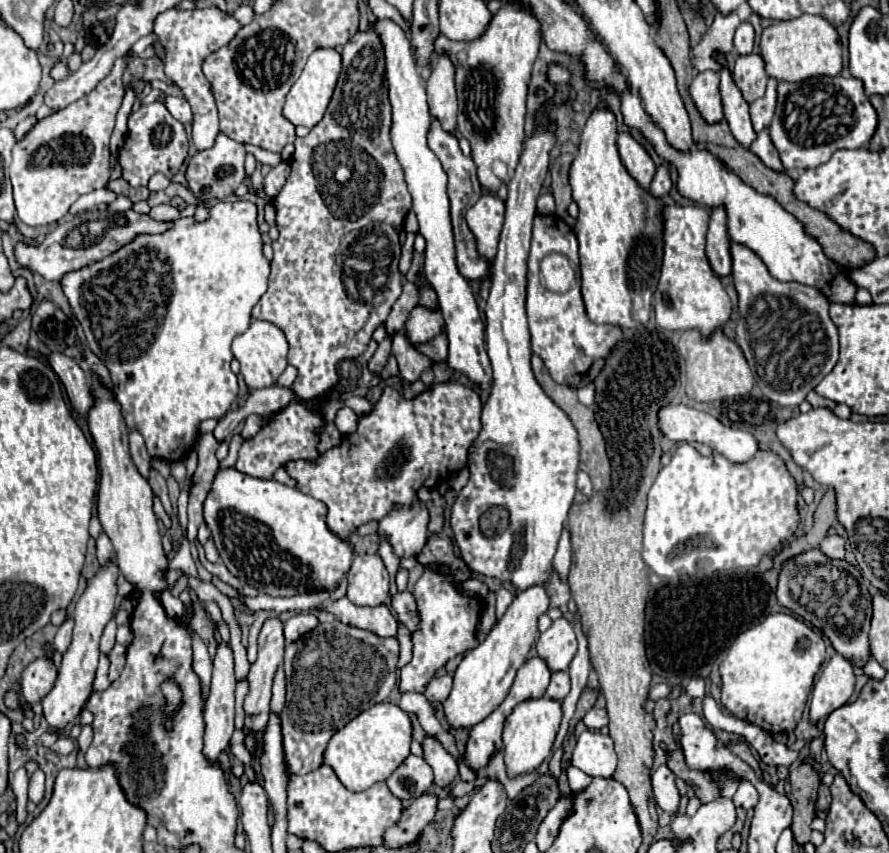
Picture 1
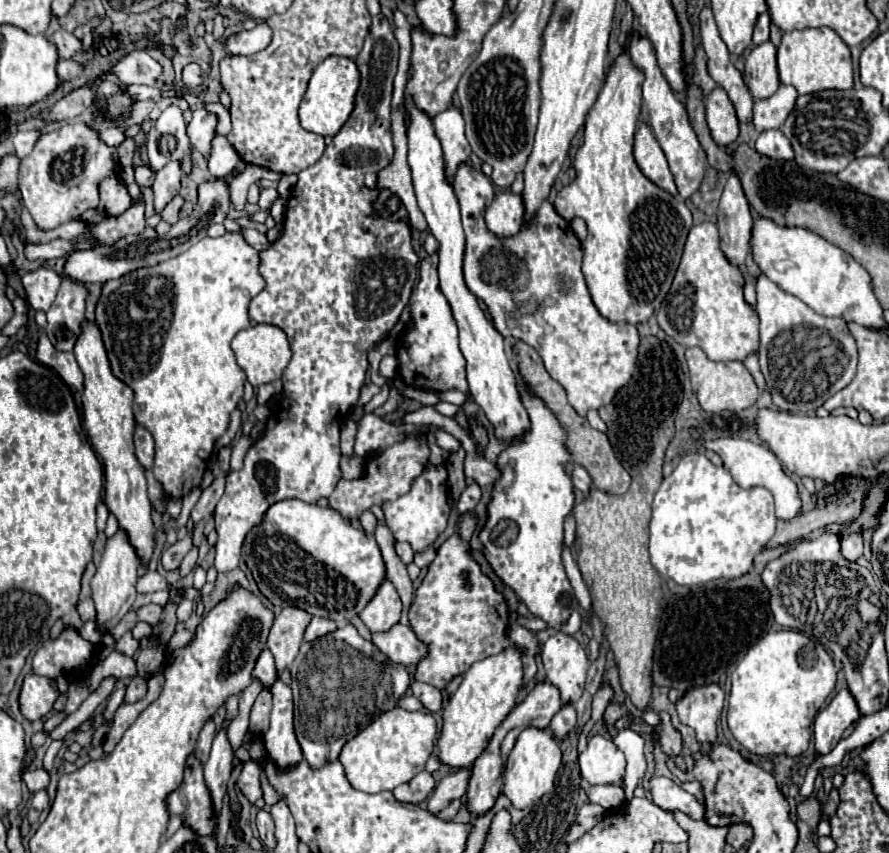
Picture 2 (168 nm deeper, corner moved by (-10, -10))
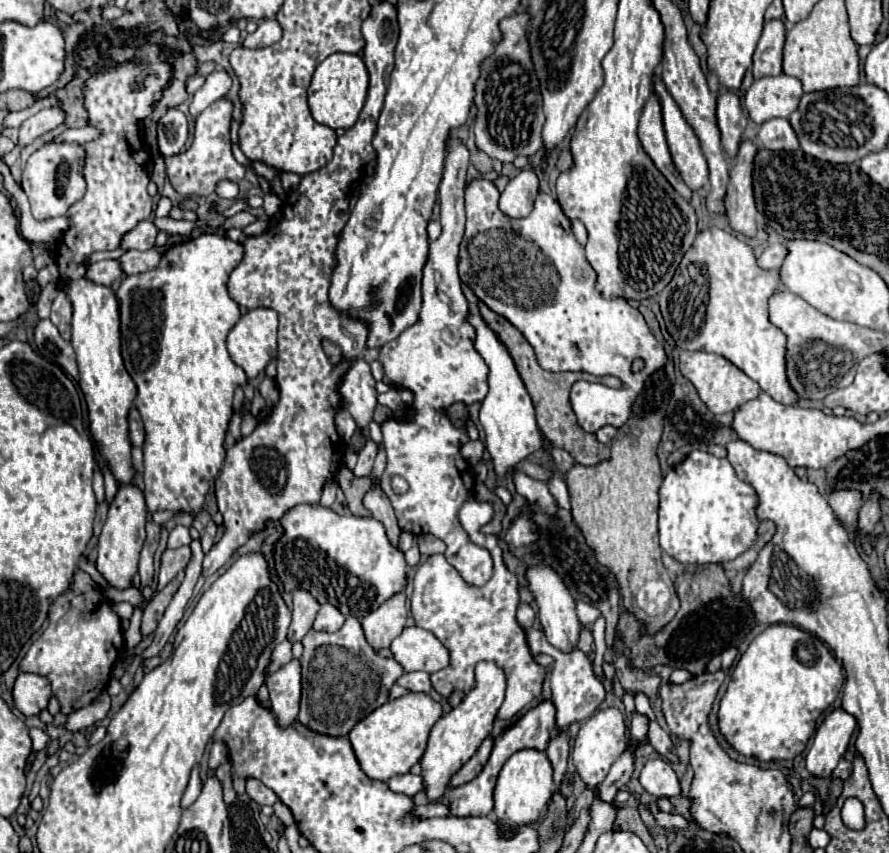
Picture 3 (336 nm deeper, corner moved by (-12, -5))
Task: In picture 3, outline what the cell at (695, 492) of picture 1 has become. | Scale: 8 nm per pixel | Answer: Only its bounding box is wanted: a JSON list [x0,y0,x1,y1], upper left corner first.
[660,450,758,564]

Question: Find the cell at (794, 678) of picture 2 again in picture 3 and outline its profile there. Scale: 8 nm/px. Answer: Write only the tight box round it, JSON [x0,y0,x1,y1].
[718,624,844,762]

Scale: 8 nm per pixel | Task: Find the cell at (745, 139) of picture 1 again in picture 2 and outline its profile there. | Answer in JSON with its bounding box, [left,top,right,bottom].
[700,5,752,121]

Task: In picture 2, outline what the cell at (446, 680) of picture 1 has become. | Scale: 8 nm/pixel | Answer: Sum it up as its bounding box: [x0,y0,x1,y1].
[410,681,442,711]

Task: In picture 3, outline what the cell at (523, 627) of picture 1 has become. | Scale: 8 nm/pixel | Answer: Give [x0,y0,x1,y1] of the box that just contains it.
[420,662,506,800]

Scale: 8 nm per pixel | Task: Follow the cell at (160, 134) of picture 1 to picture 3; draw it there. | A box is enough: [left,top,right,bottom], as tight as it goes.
[158,108,188,156]

